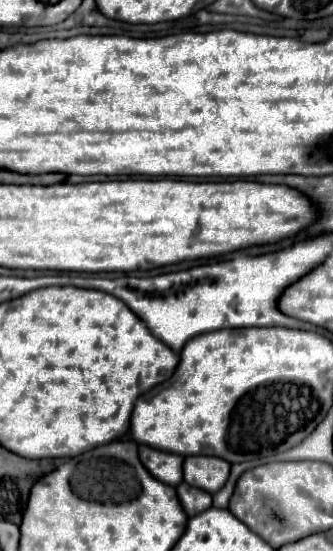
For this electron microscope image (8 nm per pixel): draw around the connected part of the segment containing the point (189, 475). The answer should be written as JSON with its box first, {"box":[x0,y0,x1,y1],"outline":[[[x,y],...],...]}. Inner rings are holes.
{"box":[183,457,231,493],"outline":[[[185,457],[183,463],[183,481],[199,487],[207,493],[217,493],[229,477],[231,465],[225,459],[217,459],[217,457]]]}

